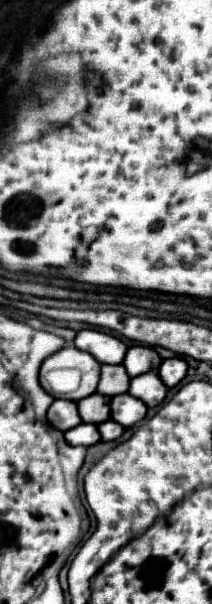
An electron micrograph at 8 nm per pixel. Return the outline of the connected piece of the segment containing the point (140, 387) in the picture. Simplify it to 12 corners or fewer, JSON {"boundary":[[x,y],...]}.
{"boundary":[[157,373],[131,379],[129,395],[157,407],[167,387]]}

